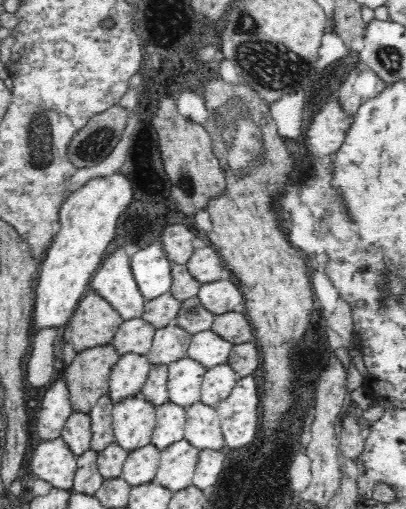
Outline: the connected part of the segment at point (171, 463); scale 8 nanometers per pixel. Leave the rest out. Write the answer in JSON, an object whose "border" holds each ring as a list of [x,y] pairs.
{"border":[[[184,439],[176,441],[161,452],[160,465],[151,483],[172,493],[183,491],[193,485],[198,460],[198,449]]]}

